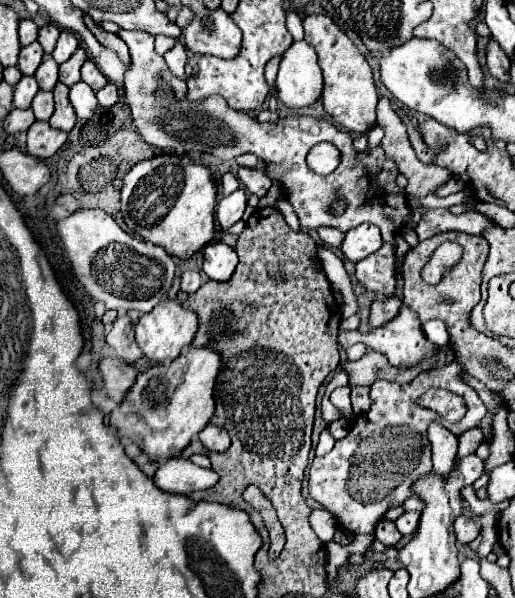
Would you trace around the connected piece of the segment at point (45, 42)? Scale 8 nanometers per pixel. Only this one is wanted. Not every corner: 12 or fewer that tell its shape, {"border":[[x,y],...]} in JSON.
{"border":[[56,24],[40,28],[38,42],[46,54],[54,50],[60,28]]}

